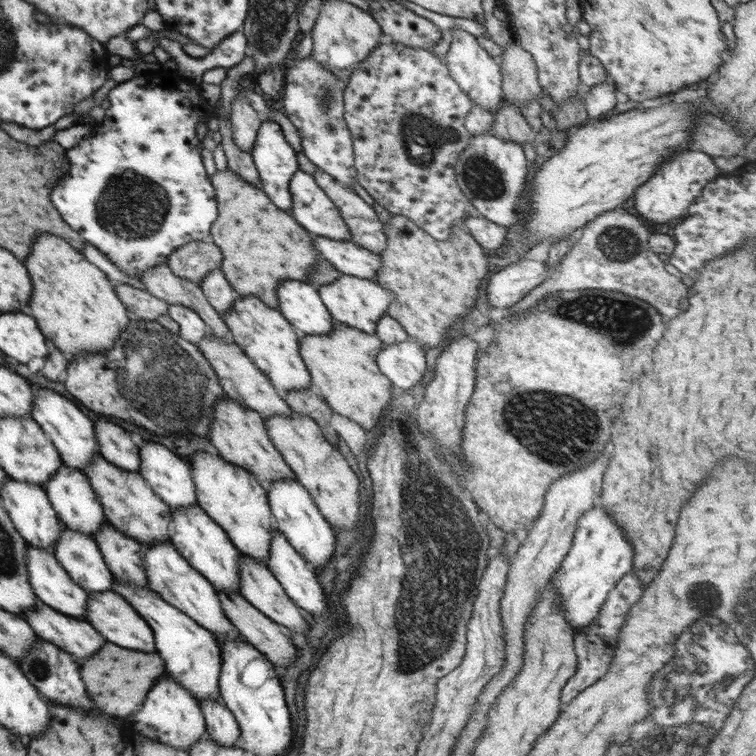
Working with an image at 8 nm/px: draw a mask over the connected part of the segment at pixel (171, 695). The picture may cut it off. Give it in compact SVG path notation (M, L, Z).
M167 672L155 682L140 709L124 720L130 724L128 730L132 730L134 726L134 730L140 732L142 738L181 748L187 753L190 752L192 745L197 745L207 736L204 714L199 702L192 698L192 694L184 690L184 687Z

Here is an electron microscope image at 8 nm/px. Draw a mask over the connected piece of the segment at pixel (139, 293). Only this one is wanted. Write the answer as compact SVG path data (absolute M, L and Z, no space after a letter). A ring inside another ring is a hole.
M123 283L114 284L114 288L118 298L134 318L156 321L160 315L167 313L169 304L165 300L160 300L140 288Z

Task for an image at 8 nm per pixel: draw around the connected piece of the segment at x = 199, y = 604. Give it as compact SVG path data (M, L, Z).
M160 541L144 547L143 561L148 579L147 587L150 590L157 592L168 604L187 614L214 636L223 639L241 637L237 628L226 618L212 583L193 569L171 542Z

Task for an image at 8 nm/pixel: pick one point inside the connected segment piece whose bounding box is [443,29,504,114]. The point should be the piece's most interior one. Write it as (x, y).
(478, 74)

